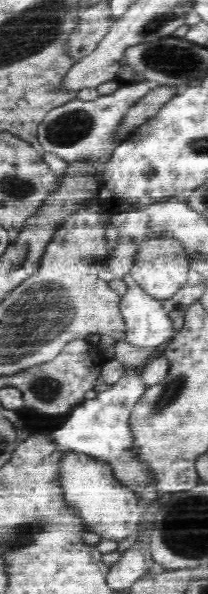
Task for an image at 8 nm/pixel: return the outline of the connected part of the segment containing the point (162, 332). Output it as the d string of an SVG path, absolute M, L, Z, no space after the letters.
M129 274L124 279L128 290L118 302L125 322L124 341L136 349L156 349L173 335L170 315Z

